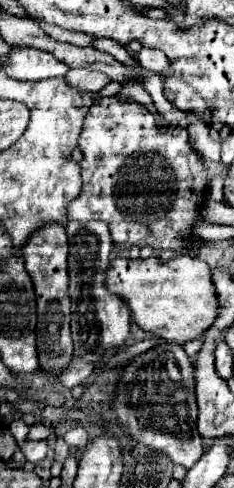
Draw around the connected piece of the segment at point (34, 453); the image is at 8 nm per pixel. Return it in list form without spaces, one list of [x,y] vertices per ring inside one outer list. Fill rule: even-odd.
[[[23,441],[21,451],[31,463],[39,463],[47,455],[47,441]]]

